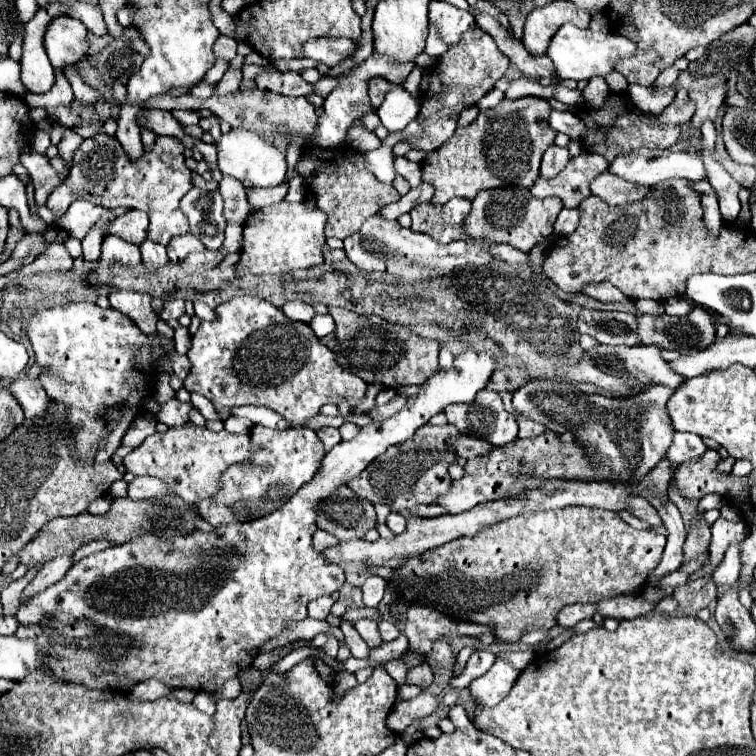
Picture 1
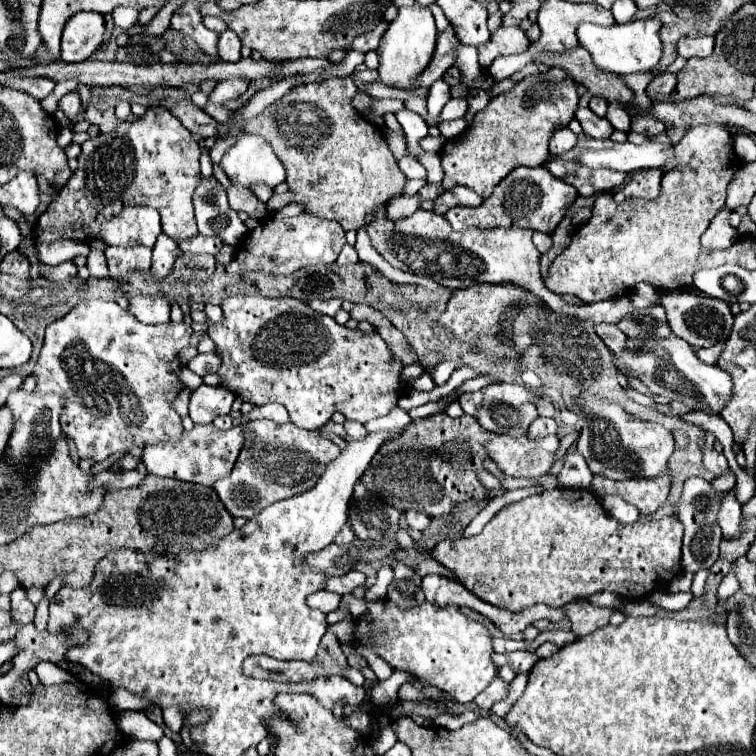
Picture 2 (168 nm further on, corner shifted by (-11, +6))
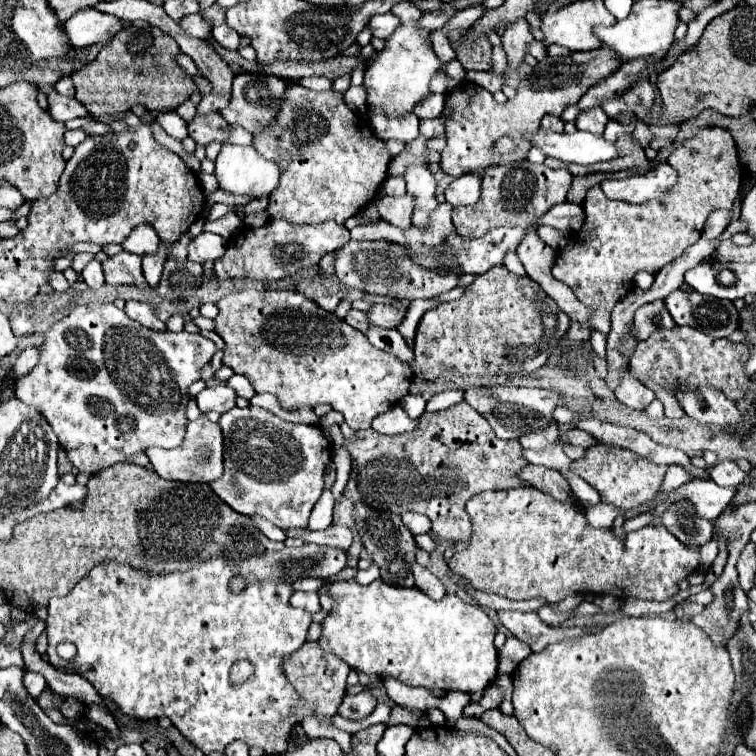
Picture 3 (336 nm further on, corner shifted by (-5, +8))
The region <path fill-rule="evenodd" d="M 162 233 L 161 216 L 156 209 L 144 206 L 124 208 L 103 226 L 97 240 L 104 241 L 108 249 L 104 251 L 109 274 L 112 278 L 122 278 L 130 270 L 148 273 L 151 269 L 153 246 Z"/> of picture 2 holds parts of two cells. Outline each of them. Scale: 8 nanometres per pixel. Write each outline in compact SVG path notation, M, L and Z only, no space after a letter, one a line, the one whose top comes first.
M132 206L124 208L120 215L114 216L103 226L97 240L104 241L106 245L129 247L146 246L153 249L156 245L159 234L162 233L161 216L156 209L144 206Z
M110 246L104 251L109 274L112 278L122 278L130 270L148 273L151 269L153 249L146 246Z

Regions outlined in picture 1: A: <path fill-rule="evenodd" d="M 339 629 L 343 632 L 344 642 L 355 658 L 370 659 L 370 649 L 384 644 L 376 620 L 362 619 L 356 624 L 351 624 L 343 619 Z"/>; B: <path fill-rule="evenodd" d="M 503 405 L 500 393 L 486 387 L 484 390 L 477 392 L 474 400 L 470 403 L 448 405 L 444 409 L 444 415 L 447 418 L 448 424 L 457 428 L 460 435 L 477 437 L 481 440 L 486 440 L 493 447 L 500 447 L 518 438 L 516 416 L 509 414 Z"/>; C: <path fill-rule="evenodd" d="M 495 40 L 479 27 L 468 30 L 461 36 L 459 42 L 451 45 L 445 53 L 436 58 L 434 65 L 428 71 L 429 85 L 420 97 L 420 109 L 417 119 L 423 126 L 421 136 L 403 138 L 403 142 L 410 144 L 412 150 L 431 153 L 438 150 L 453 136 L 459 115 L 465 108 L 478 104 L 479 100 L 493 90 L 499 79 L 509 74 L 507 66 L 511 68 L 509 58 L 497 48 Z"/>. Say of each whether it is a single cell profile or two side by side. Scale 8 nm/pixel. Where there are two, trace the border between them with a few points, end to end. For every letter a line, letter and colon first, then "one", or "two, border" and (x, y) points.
A: two, border (354, 624), (354, 629), (369, 649)
B: one
C: one

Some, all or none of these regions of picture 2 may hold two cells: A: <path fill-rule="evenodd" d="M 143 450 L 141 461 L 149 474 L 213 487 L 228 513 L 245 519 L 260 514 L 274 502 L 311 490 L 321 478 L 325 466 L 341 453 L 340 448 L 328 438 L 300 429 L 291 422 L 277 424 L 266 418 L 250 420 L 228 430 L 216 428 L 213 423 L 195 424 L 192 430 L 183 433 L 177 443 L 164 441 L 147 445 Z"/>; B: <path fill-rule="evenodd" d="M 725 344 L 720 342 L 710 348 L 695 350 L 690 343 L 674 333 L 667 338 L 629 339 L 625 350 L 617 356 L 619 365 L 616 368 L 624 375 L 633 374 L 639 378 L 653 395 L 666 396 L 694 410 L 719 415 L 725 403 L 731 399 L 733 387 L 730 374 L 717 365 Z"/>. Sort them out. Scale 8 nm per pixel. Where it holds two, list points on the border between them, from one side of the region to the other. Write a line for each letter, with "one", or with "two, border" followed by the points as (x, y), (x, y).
A: two, border (241, 426), (244, 439), (231, 471), (225, 477), (219, 479), (213, 487)
B: two, border (696, 350), (695, 353), (701, 360), (705, 363), (716, 365)

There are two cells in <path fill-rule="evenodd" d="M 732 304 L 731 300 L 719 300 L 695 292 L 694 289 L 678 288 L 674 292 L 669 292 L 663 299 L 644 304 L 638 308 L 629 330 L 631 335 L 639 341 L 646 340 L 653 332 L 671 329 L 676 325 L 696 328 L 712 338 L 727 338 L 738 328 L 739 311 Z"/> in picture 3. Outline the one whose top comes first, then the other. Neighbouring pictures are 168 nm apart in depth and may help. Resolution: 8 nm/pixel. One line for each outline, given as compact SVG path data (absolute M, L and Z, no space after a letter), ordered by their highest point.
M684 287L669 292L663 303L677 326L696 328L712 338L727 338L738 328L739 311L731 300L719 300Z
M663 299L644 304L636 310L632 324L629 327L630 333L639 341L646 340L653 332L661 329L674 328L676 324L667 311Z

